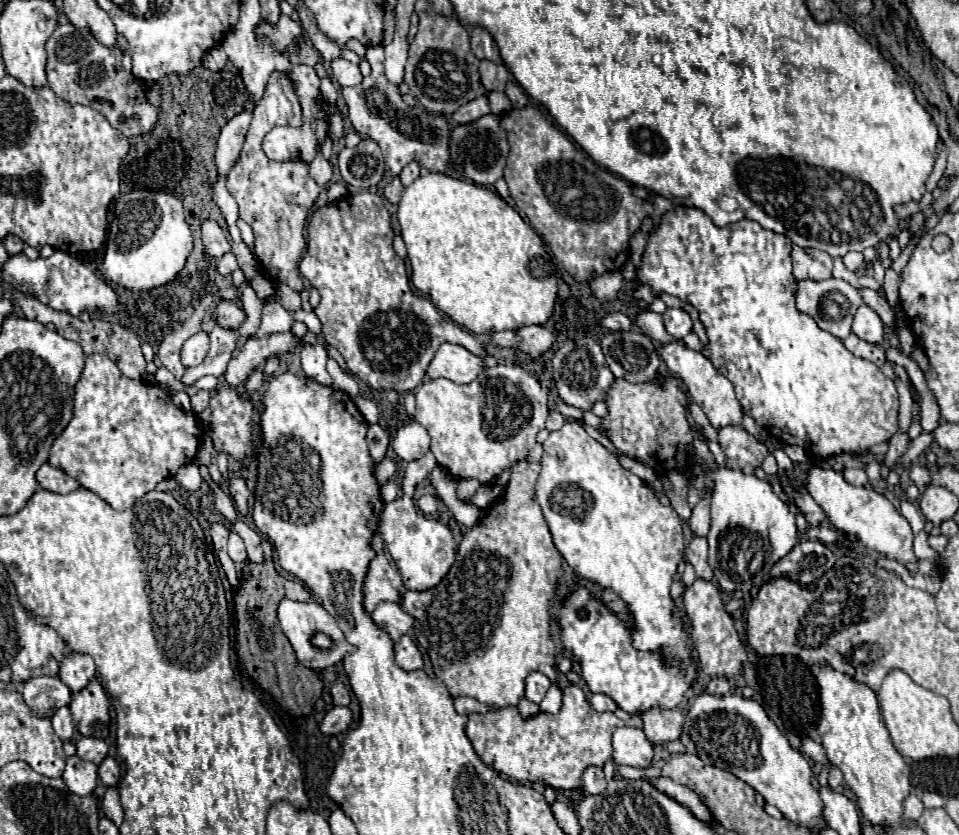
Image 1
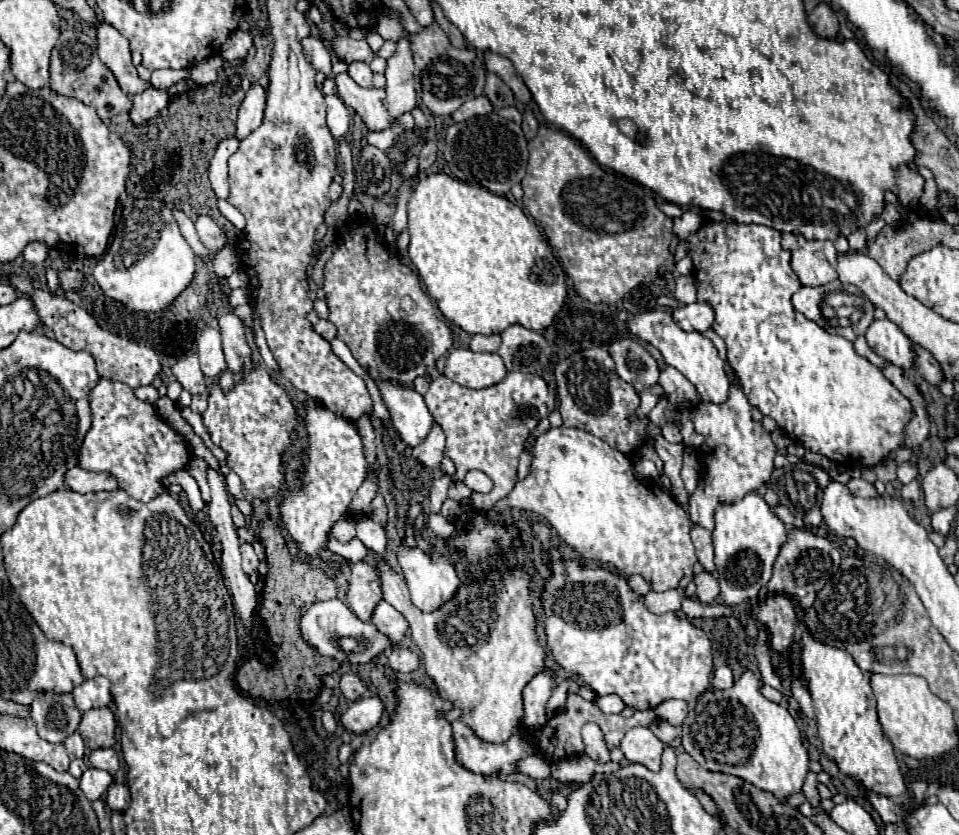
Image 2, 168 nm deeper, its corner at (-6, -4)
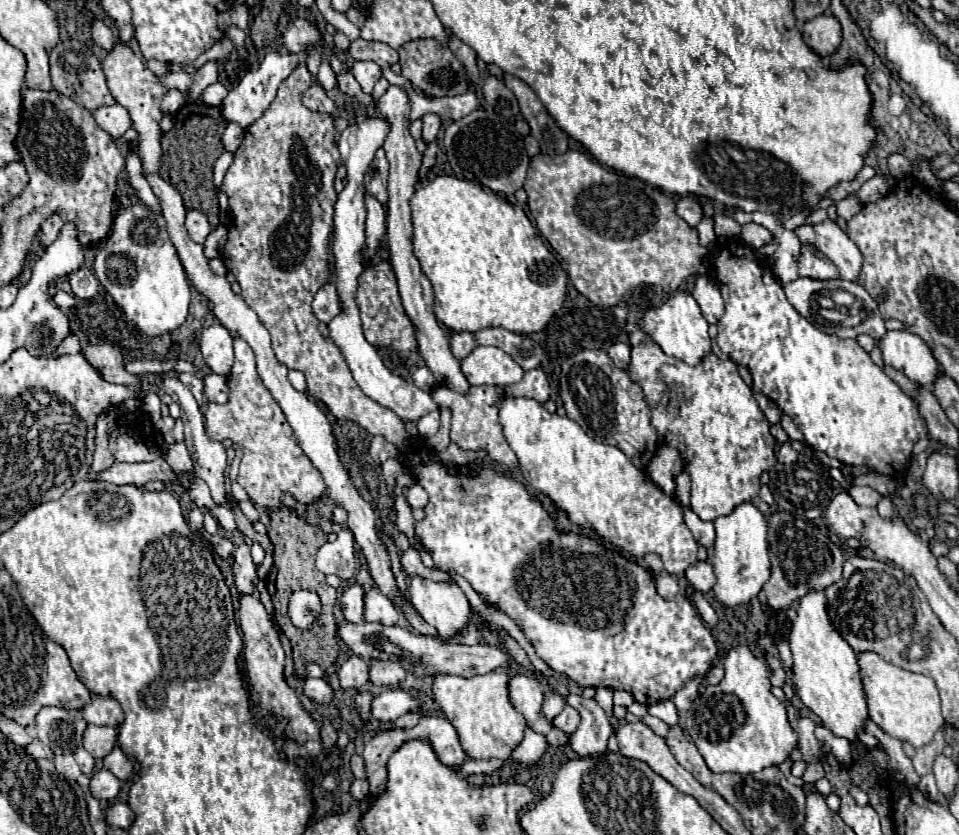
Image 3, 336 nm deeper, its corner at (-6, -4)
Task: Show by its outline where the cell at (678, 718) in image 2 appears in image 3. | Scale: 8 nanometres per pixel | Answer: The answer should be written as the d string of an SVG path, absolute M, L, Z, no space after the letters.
M694 678L694 680L690 680L684 688L680 688L680 690L672 696L672 702L676 704L676 708L678 708L680 712L686 712L686 710L690 708L692 700L694 700L696 694L698 694L698 686L700 686L700 680Z

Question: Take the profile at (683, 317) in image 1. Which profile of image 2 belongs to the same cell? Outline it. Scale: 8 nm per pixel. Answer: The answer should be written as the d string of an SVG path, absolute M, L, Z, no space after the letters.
M694 302L672 310L674 322L686 332L704 332L714 322L714 310L704 302Z

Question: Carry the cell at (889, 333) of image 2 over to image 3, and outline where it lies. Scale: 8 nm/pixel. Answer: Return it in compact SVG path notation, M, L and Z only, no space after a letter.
M906 330L886 332L886 336L878 340L878 344L882 348L884 364L904 372L912 382L918 382L920 386L936 382L940 364L920 336Z

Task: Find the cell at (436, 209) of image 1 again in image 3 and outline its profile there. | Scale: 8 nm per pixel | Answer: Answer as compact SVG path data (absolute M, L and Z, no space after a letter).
M442 174L442 176L436 176L434 180L418 186L418 190L414 192L414 196L410 200L410 208L412 208L412 222L414 222L414 236L412 236L414 254L420 260L422 272L432 282L432 288L434 288L434 314L436 314L438 322L442 322L450 330L456 330L456 332L478 332L482 328L500 326L500 328L506 328L506 330L516 332L516 334L530 334L530 332L542 330L550 322L550 318L562 308L564 296L566 296L566 282L568 282L568 276L566 276L564 268L560 266L560 262L554 256L554 252L544 244L544 240L540 238L538 230L528 220L524 210L520 206L510 204L502 194L494 194L494 192L482 188L476 182L466 182L466 180L458 180L456 176Z

